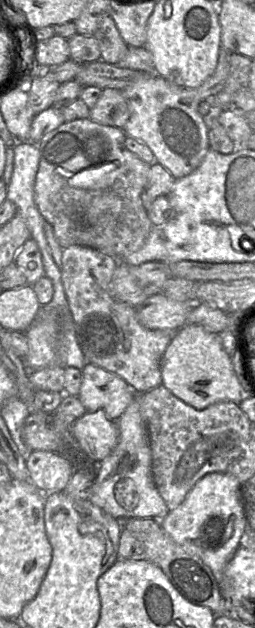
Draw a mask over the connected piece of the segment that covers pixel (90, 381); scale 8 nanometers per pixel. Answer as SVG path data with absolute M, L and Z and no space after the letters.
M87 364L82 369L77 397L87 411L103 411L108 418L116 421L135 396L132 388L116 374L94 364Z

